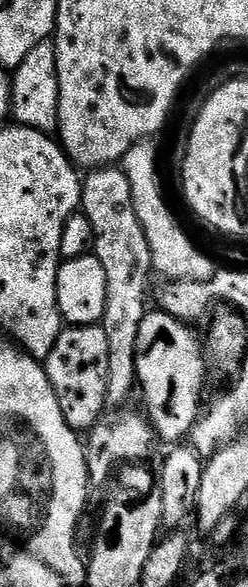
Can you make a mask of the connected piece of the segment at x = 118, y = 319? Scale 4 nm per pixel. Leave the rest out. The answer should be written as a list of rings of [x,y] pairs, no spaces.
[[[104,166],[88,171],[81,180],[83,186],[83,198],[81,211],[89,218],[89,222],[95,231],[93,254],[105,266],[107,271],[107,301],[105,302],[105,314],[101,326],[109,338],[109,374],[107,375],[108,401],[127,400],[131,391],[137,388],[135,374],[135,355],[137,354],[137,334],[141,330],[141,322],[147,317],[149,305],[147,305],[147,283],[153,277],[153,265],[151,263],[151,251],[149,250],[149,238],[137,218],[137,210],[133,202],[133,190],[127,177],[127,173],[119,166]]]

